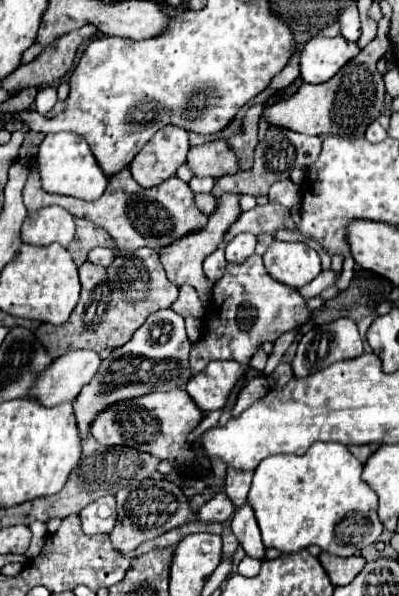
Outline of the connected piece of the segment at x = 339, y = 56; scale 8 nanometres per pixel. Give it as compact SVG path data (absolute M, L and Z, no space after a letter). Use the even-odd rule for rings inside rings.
M315 36L305 44L301 54L301 76L309 84L327 82L357 54L359 46L347 42L343 36Z

